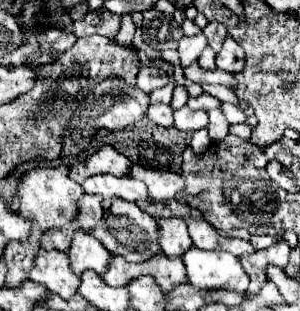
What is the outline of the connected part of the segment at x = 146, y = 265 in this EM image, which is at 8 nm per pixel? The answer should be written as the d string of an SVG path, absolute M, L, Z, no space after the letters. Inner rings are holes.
M155 256L155 260L147 260L143 264L127 264L127 270L123 270L123 266L113 264L109 274L105 276L107 284L111 286L125 286L121 280L137 280L141 276L153 276L157 280L157 284L161 286L161 290L165 294L169 294L175 286L179 284L187 284L187 270L185 264L181 262L181 258L167 258L163 256Z

